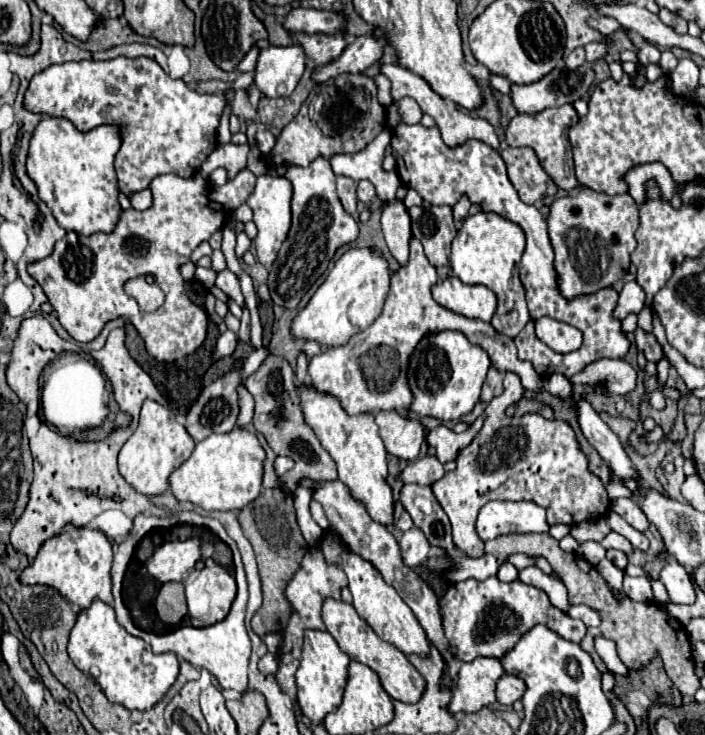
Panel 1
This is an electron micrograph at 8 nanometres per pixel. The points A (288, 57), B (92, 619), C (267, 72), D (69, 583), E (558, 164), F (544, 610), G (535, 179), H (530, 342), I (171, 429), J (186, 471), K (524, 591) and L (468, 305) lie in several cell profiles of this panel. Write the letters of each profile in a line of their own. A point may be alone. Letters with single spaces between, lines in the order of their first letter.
A C
B
D
E
F K
G
H
I
J
L

